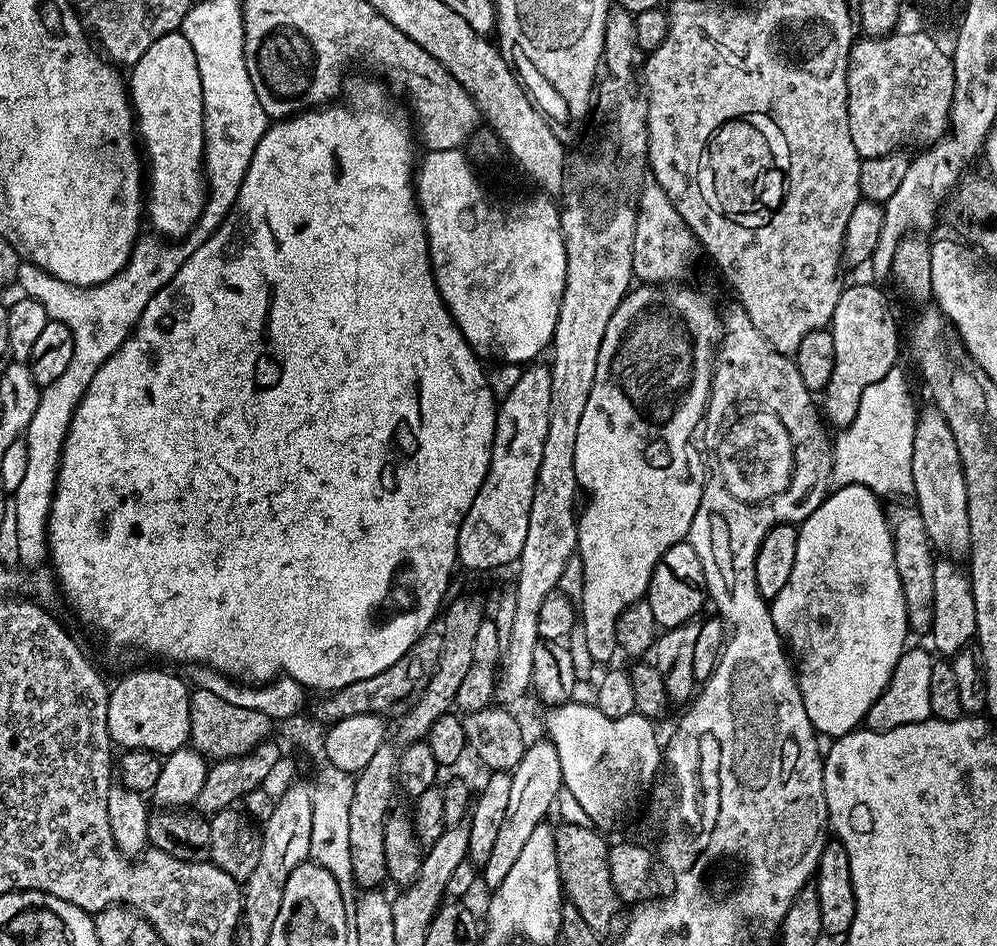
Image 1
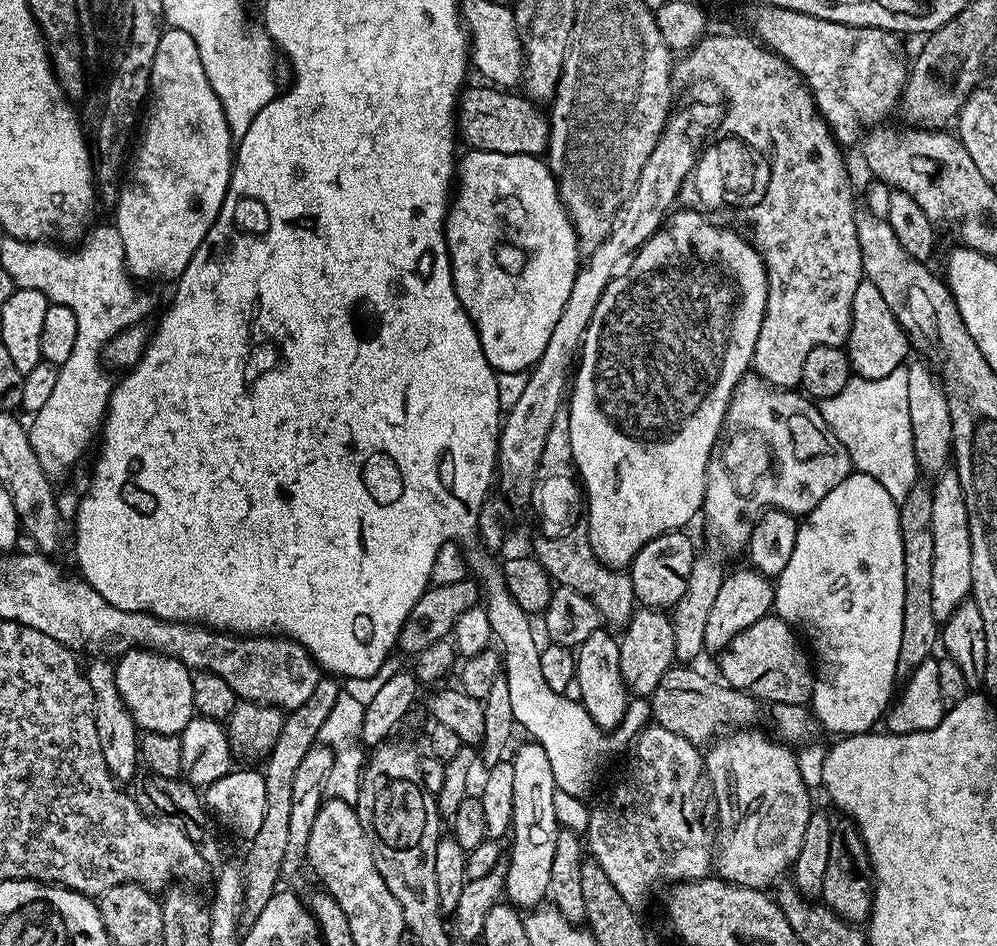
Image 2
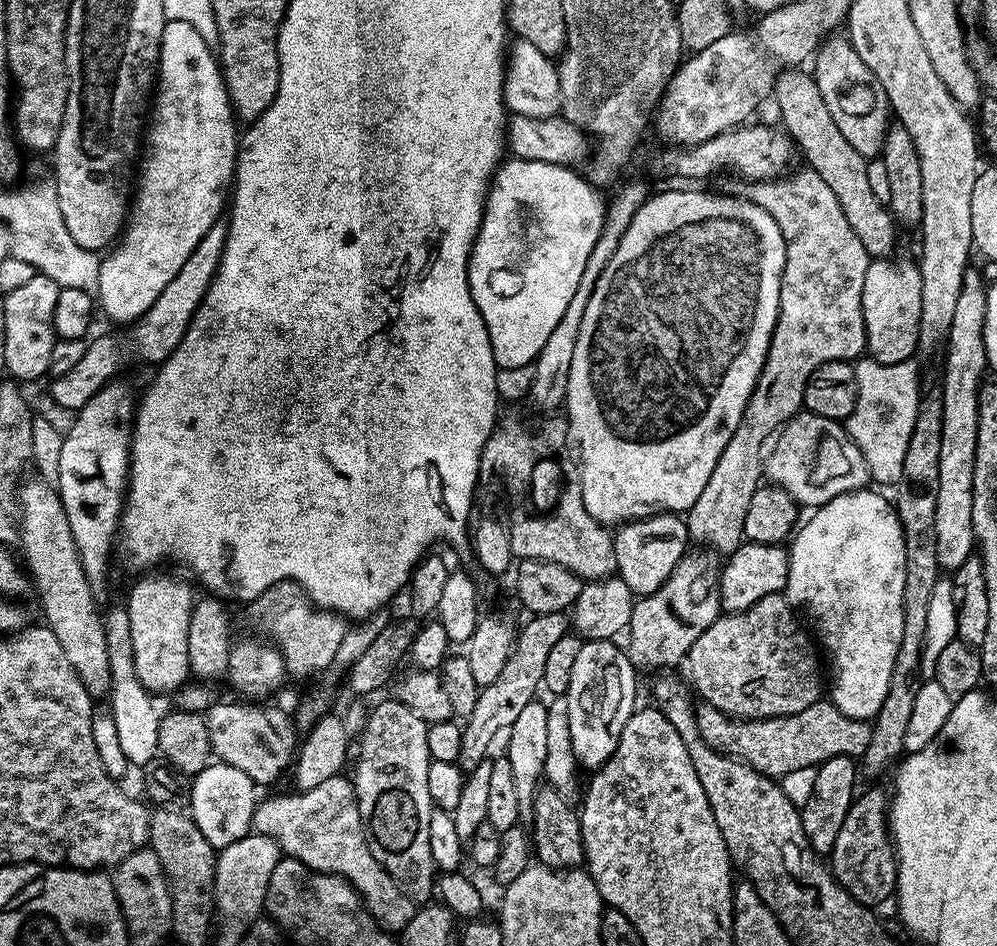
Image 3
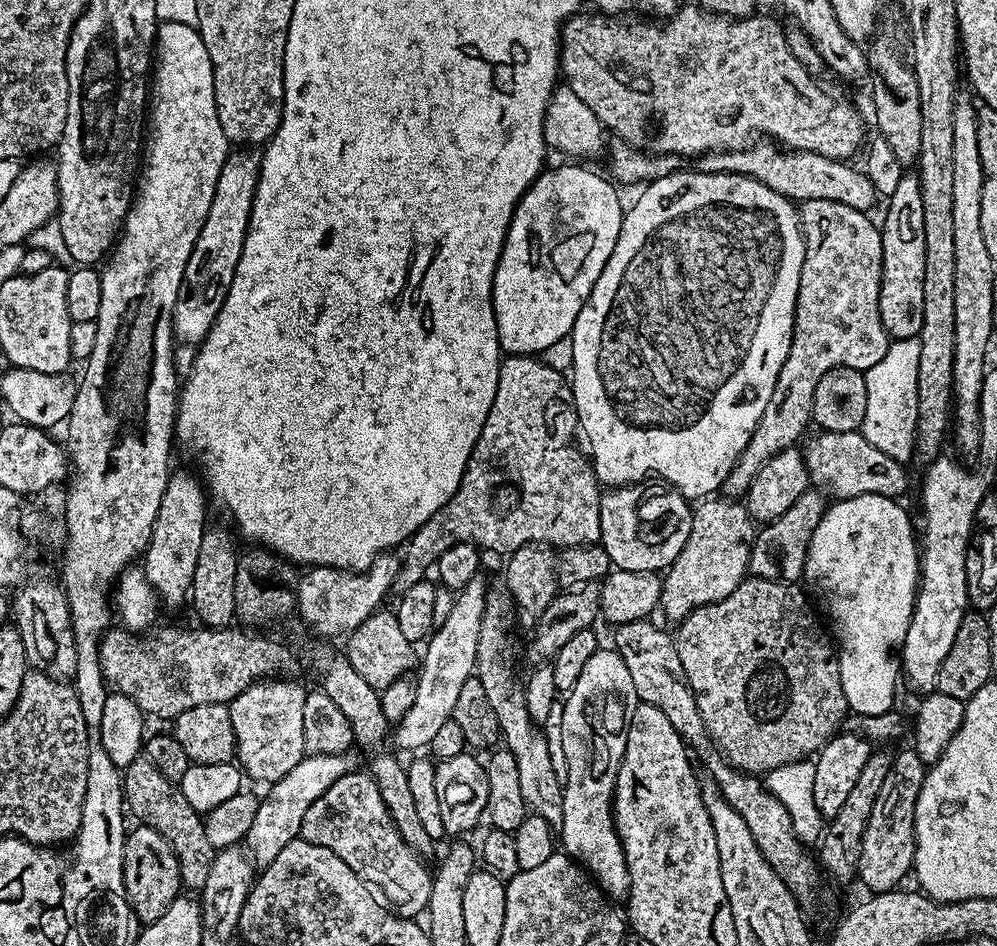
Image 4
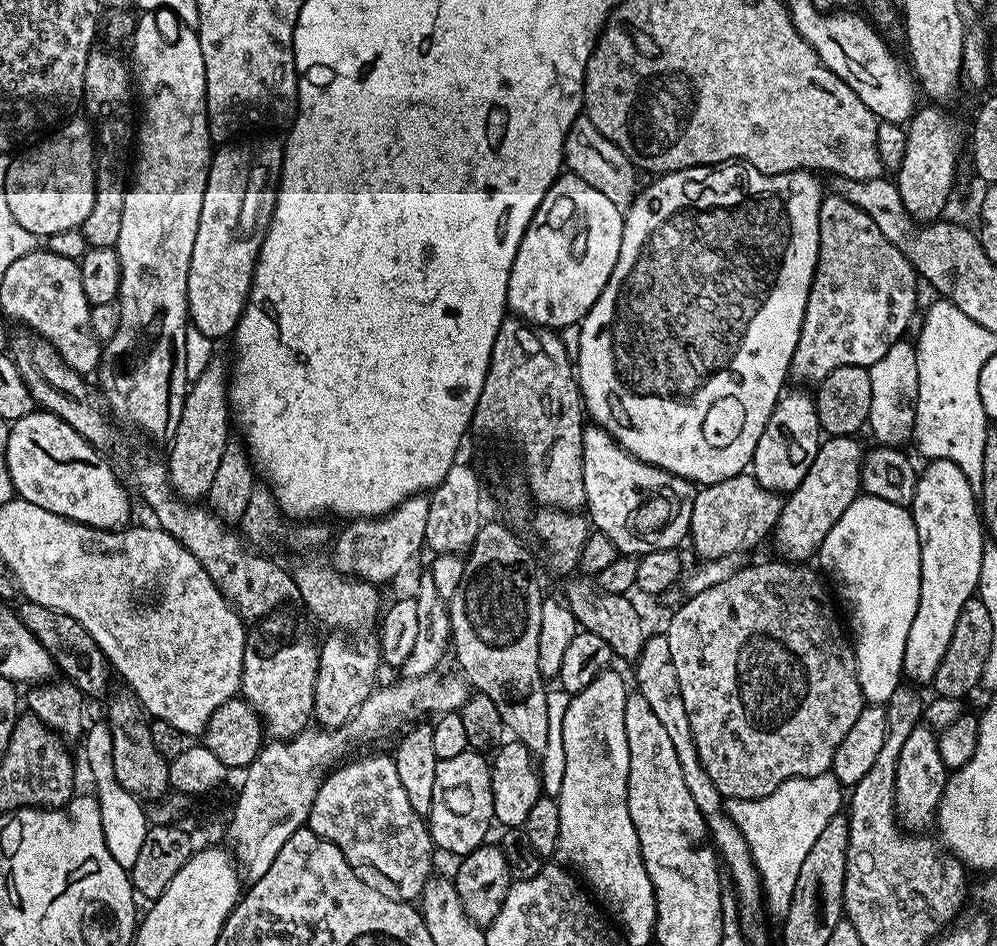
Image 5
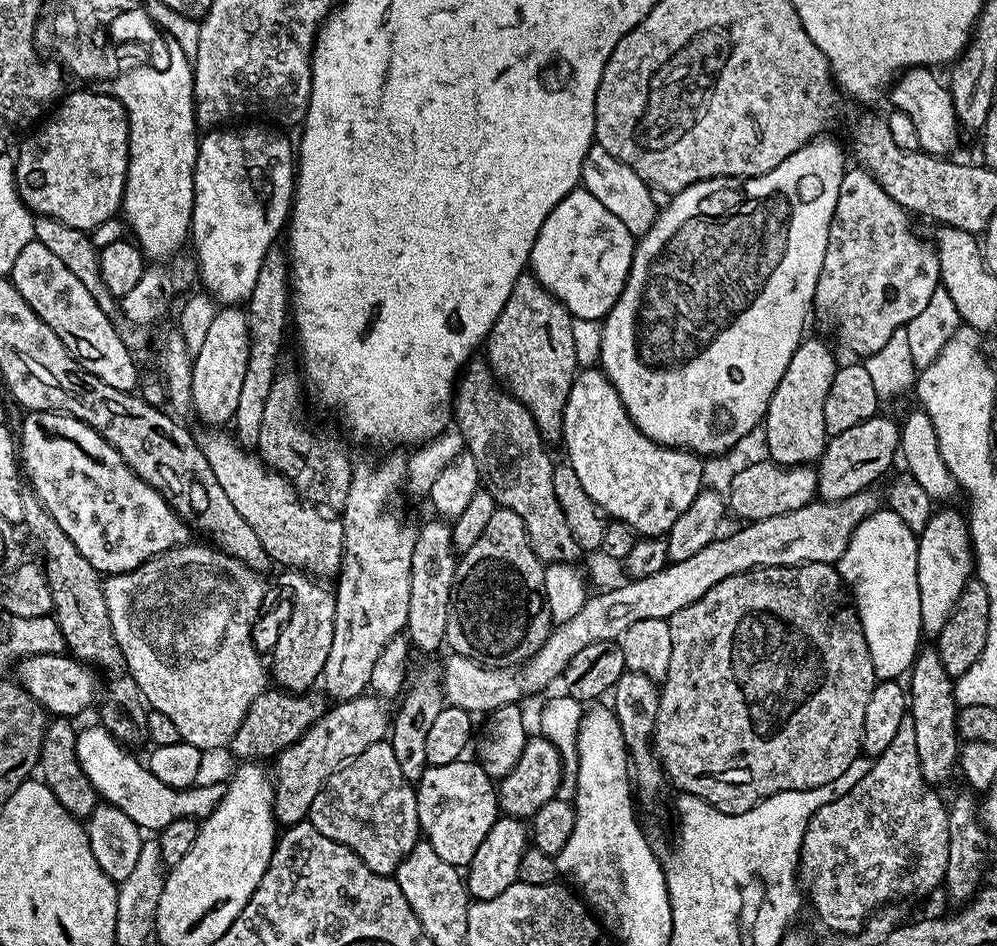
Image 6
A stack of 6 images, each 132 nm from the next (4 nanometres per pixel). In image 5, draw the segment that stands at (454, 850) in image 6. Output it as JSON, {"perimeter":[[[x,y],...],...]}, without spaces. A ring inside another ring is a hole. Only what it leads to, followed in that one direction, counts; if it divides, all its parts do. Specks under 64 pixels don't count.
{"perimeter":[[[469,750],[457,754],[455,758],[446,758],[436,765],[434,774],[434,798],[432,809],[426,818],[428,833],[432,835],[432,843],[437,849],[449,852],[455,858],[463,858],[470,855],[475,848],[480,847],[489,839],[488,827],[493,827],[492,814],[492,770],[487,759],[483,760],[481,753]]]}

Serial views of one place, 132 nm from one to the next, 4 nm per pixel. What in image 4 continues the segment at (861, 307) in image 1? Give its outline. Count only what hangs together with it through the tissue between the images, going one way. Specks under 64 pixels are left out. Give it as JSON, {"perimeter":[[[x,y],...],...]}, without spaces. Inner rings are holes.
{"perimeter":[[[905,171],[898,190],[887,197],[888,213],[882,223],[882,274],[878,314],[892,340],[919,337],[922,330],[922,278],[926,278],[926,234],[922,230],[922,194],[915,171]]]}

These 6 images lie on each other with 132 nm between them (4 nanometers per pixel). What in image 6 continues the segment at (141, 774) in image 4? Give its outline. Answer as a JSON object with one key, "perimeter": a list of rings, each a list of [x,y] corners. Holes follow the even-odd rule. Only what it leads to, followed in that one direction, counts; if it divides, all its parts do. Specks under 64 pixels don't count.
{"perimeter":[[[35,494],[25,495],[22,514],[23,527],[28,528],[29,534],[36,539],[36,544],[44,555],[42,567],[52,591],[52,612],[64,635],[67,651],[75,659],[101,673],[104,671],[109,676],[108,685],[105,688],[103,685],[102,699],[99,701],[99,723],[125,746],[133,746],[132,744],[138,743],[140,739],[143,741],[148,734],[146,718],[149,709],[140,695],[140,687],[136,685],[134,678],[128,675],[128,665],[125,664],[122,650],[114,638],[101,573],[96,572],[94,566],[90,566],[90,562],[82,558],[82,554],[78,554],[78,546],[74,546],[74,542],[66,538],[62,526],[54,522],[54,514],[46,510],[46,506]]]}

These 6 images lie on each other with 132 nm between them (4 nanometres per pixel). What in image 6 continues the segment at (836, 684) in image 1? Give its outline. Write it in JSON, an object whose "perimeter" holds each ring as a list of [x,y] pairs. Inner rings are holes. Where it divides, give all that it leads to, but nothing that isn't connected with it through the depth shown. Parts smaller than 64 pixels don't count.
{"perimeter":[[[877,510],[871,512],[856,527],[838,562],[840,579],[846,585],[862,622],[866,646],[870,650],[870,662],[874,662],[877,681],[900,680],[911,669],[916,660],[916,653],[922,648],[917,539],[917,533],[910,531],[906,522],[898,518],[898,514],[891,510]]]}

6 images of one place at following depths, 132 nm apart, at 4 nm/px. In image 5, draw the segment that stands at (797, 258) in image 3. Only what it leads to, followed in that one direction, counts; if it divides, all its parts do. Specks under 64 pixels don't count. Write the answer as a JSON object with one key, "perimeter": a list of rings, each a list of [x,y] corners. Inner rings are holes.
{"perimeter":[[[825,195],[820,201],[818,262],[808,291],[798,346],[792,355],[790,376],[793,381],[819,382],[830,374],[830,370],[838,370],[838,366],[870,367],[894,346],[894,342],[901,340],[916,312],[918,277],[911,262],[884,237],[878,226],[874,226],[870,214],[858,210],[858,206],[842,195],[831,195]]]}

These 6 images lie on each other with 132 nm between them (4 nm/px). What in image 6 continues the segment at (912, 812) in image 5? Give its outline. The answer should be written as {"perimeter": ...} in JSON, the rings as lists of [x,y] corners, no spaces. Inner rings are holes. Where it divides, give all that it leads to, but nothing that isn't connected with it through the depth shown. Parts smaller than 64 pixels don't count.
{"perimeter":[[[928,646],[916,653],[906,684],[910,689],[910,714],[914,718],[914,739],[922,778],[930,785],[941,786],[957,771],[962,743],[956,730],[958,705],[954,678],[946,674],[946,666],[942,666],[942,658],[938,658],[935,647]]]}

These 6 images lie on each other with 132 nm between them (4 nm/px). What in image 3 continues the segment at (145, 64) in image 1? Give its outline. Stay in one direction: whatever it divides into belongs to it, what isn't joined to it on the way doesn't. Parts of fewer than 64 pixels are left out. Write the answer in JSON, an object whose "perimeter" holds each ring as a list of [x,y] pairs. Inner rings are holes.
{"perimeter":[[[168,20],[162,30],[158,83],[154,88],[154,103],[150,108],[150,123],[146,128],[146,143],[143,145],[142,159],[138,164],[138,183],[135,185],[134,195],[130,201],[128,219],[118,243],[107,253],[107,255],[109,254],[108,257],[105,255],[101,259],[100,269],[98,270],[98,286],[96,287],[98,308],[101,313],[105,312],[114,323],[131,326],[139,320],[142,314],[146,314],[146,310],[150,310],[150,306],[154,306],[158,294],[162,294],[162,290],[166,290],[168,283],[174,279],[174,274],[178,274],[178,270],[182,270],[186,258],[190,258],[190,254],[194,254],[194,246],[198,246],[198,242],[202,242],[206,230],[210,230],[210,226],[214,226],[221,219],[226,208],[226,201],[230,196],[230,189],[234,184],[236,153],[238,151],[236,127],[238,127],[238,121],[232,110],[232,102],[228,98],[228,87],[224,84],[224,73],[217,57],[214,55],[213,45],[207,44],[202,38],[202,34],[198,34],[198,30],[194,30],[194,26],[190,26],[190,22]]]}

